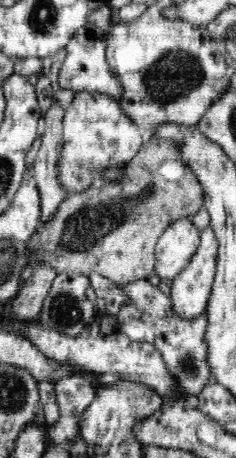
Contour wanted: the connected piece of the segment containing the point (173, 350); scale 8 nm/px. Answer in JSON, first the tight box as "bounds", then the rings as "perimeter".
{"bounds":[118,279,212,399],"perimeter":[[[148,279],[138,280],[137,282],[128,283],[126,286],[120,285],[120,288],[126,292],[128,301],[122,305],[122,309],[118,311],[118,322],[121,323],[121,330],[135,342],[148,342],[156,345],[160,353],[164,353],[162,357],[168,373],[171,374],[175,387],[178,387],[178,395],[180,399],[188,399],[192,395],[198,395],[212,381],[212,364],[209,363],[209,344],[206,343],[205,333],[206,327],[209,325],[209,308],[190,319],[178,316],[176,306],[170,296],[166,296],[158,287],[150,284]]]}

